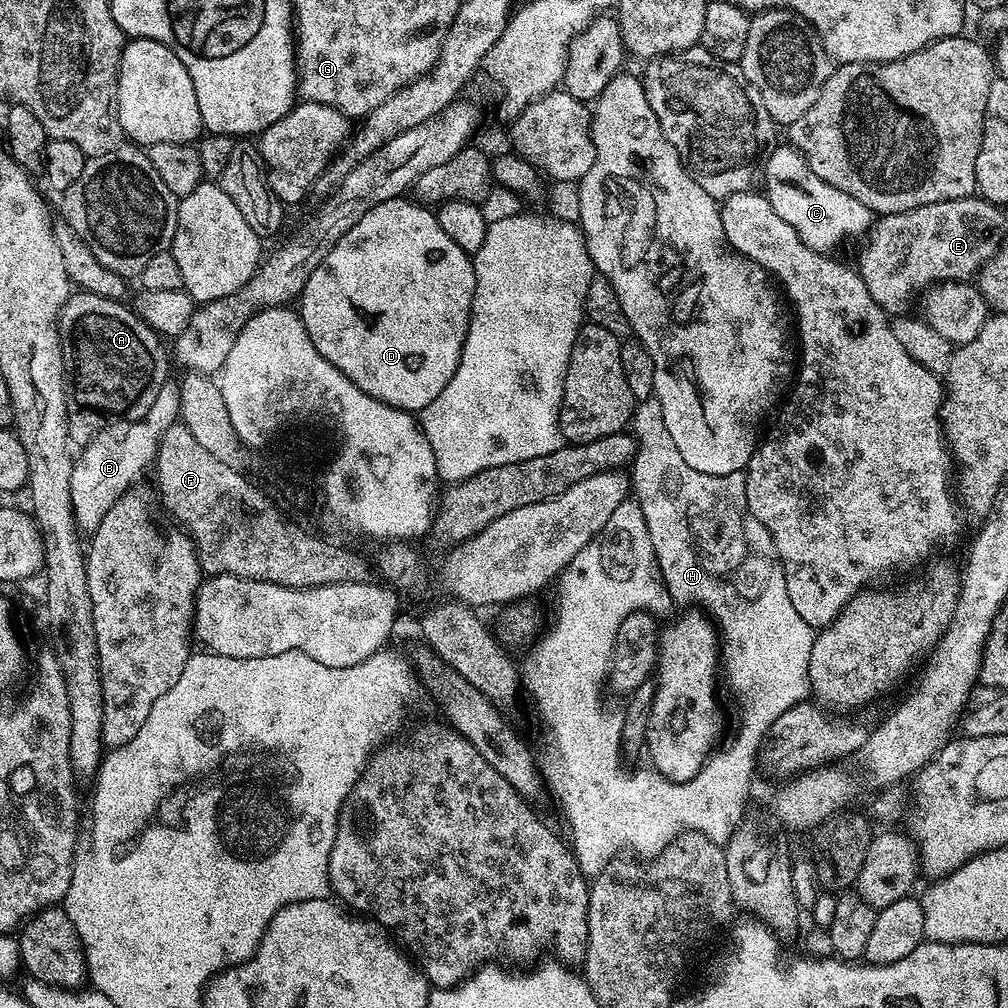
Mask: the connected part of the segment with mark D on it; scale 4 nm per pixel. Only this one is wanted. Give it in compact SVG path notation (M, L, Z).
M397 198L382 202L366 214L362 214L358 223L328 251L326 258L318 266L318 270L314 270L314 274L310 274L304 289L300 292L298 311L300 321L306 326L306 334L310 334L310 342L314 342L318 354L322 354L322 358L326 358L326 362L330 362L338 370L342 370L342 374L346 374L346 378L350 378L350 382L357 384L366 394L370 394L390 406L400 408L403 412L419 414L426 406L430 406L430 402L434 402L434 398L438 398L438 394L442 394L442 390L446 390L446 382L450 382L450 378L458 366L460 355L464 349L464 339L468 333L468 323L472 317L475 285L472 256L461 250L442 230L442 226L438 226L435 211L415 199Z

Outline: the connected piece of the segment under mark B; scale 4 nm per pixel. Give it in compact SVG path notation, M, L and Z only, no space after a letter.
M169 382L158 390L158 398L154 398L141 420L125 423L112 431L105 430L79 449L70 474L70 498L81 533L95 532L96 527L104 523L105 516L119 505L120 497L143 474L144 468L153 467L162 434L180 419L180 390L175 383Z

